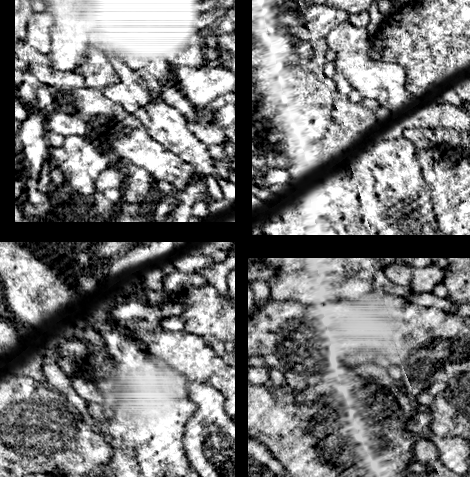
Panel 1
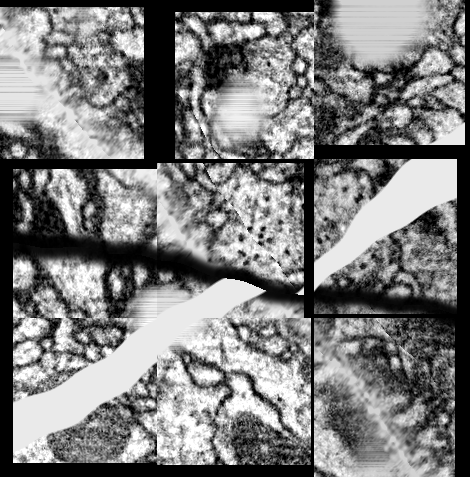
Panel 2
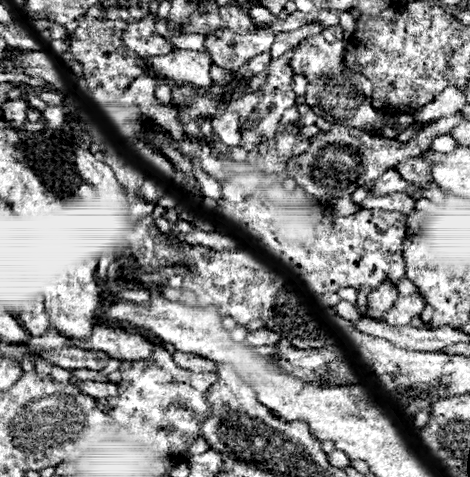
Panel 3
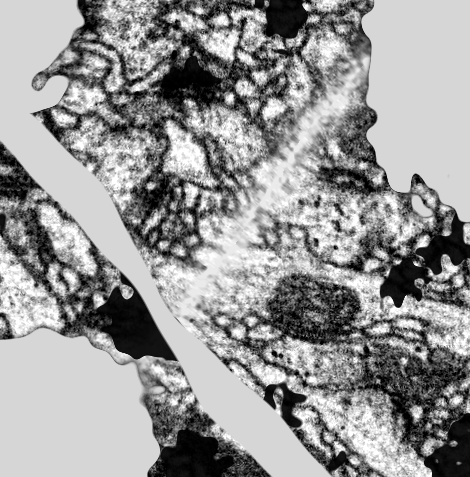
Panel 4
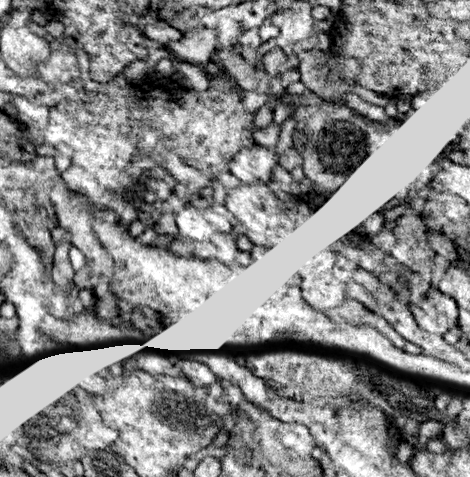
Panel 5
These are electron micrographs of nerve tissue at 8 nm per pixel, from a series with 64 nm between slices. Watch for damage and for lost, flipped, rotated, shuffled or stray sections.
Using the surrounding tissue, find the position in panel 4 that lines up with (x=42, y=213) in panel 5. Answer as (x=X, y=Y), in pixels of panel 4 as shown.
(x=33, y=238)

